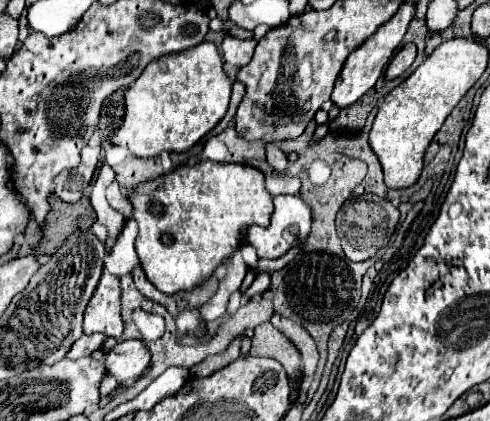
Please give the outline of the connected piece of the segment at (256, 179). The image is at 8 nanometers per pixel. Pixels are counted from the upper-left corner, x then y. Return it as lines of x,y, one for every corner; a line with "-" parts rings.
198,162
194,166
178,166
174,172
164,174
156,180
150,180
138,188
132,196
134,214
138,222
136,252
140,266
146,278
164,294
178,294
194,290
204,284
214,270
236,252
244,242
244,230
258,224
268,226
272,216
272,194
266,190
266,176
254,166
248,164
216,164
216,162

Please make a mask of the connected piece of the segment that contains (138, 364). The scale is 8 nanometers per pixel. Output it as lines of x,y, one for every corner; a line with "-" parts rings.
122,340
106,354
108,374
114,376
122,386
136,382
148,366
150,350
142,340

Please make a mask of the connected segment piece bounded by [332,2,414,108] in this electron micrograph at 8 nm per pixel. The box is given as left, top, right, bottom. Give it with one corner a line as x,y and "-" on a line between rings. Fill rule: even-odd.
404,2
398,8
398,12
386,24
382,24
358,50
354,50
348,56
348,60
346,60
340,76
338,76
338,82
334,86
334,92
332,92
332,102
334,104
338,104
340,108
346,108
346,106
354,104
360,96
364,96
376,84
378,76
384,72
384,66
392,58
394,50
400,46
400,42
404,38
404,32
406,32
406,26
410,24
412,16
414,16
414,6
408,4
408,2

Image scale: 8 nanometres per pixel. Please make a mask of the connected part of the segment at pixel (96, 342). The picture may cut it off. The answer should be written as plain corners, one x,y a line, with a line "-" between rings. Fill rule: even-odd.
90,334
90,336
82,336
80,340
76,340
70,348
70,352
66,354
70,360
78,360
84,356
90,356
92,352
96,352
102,344
104,344
106,336
104,334

